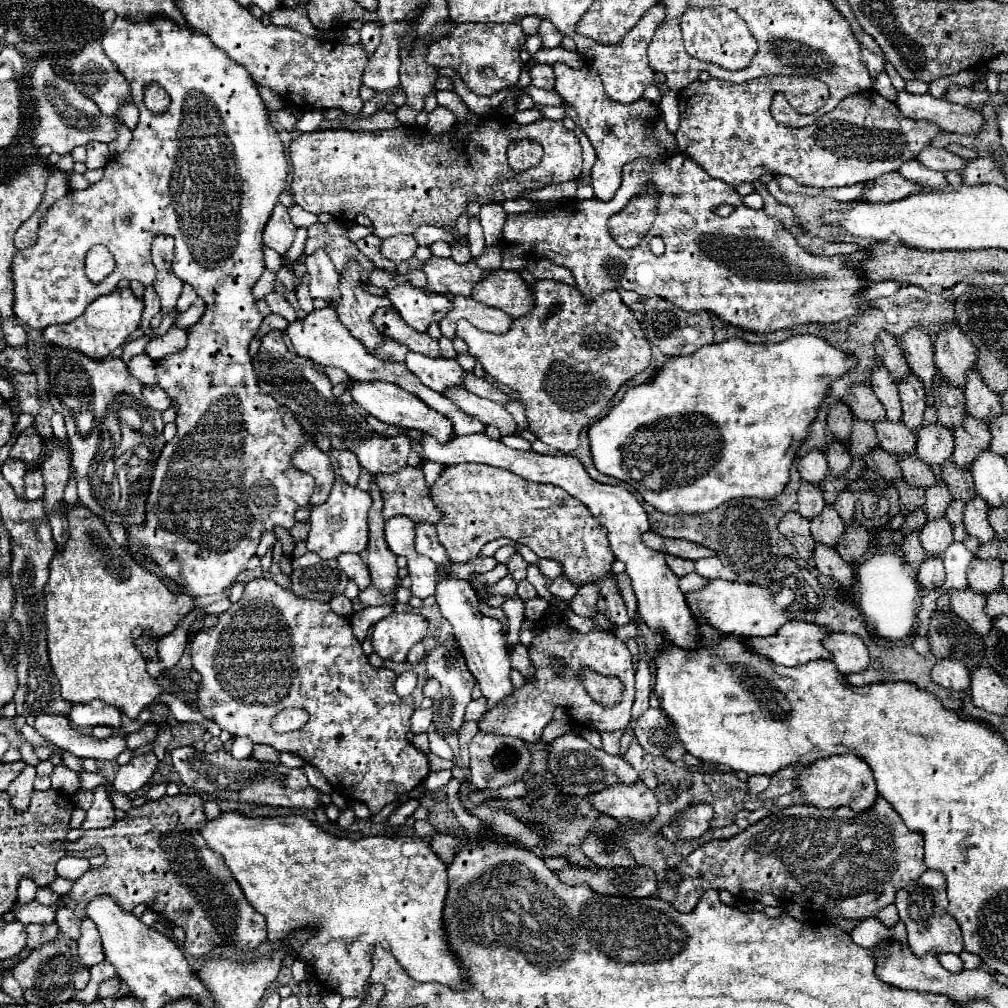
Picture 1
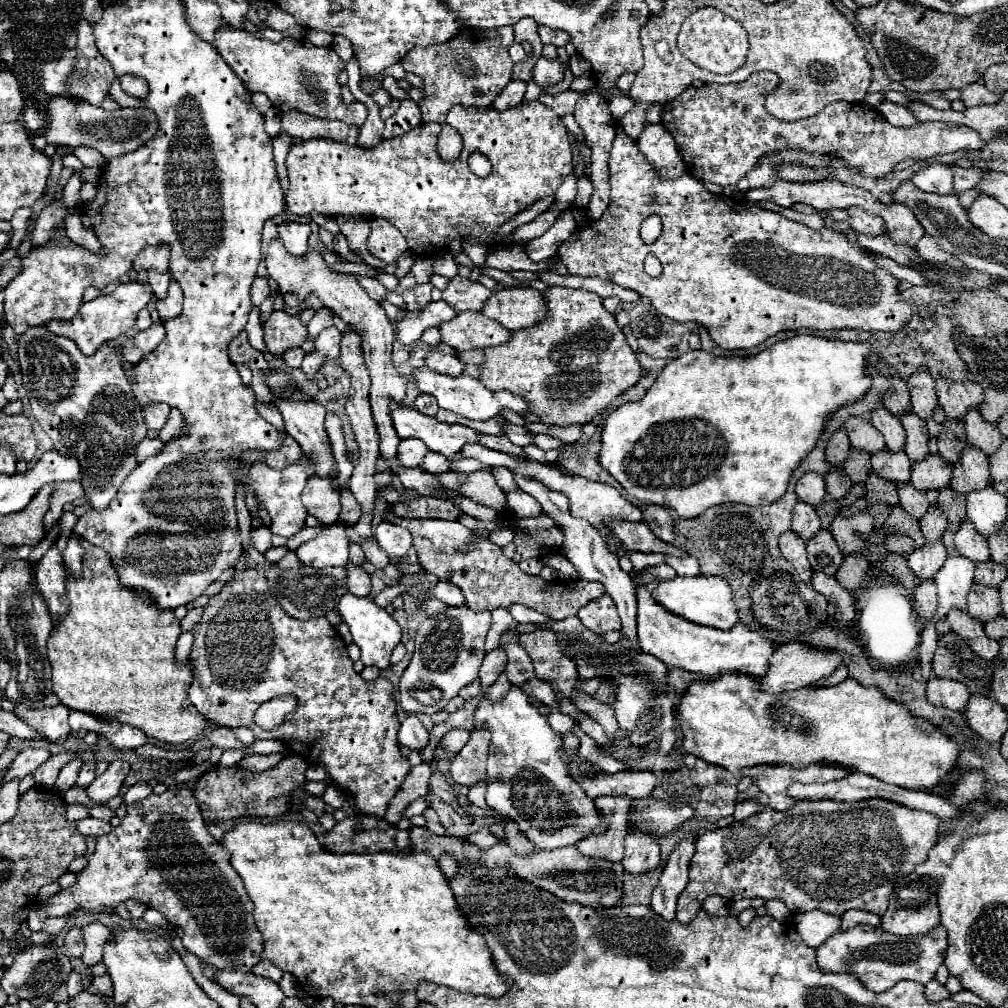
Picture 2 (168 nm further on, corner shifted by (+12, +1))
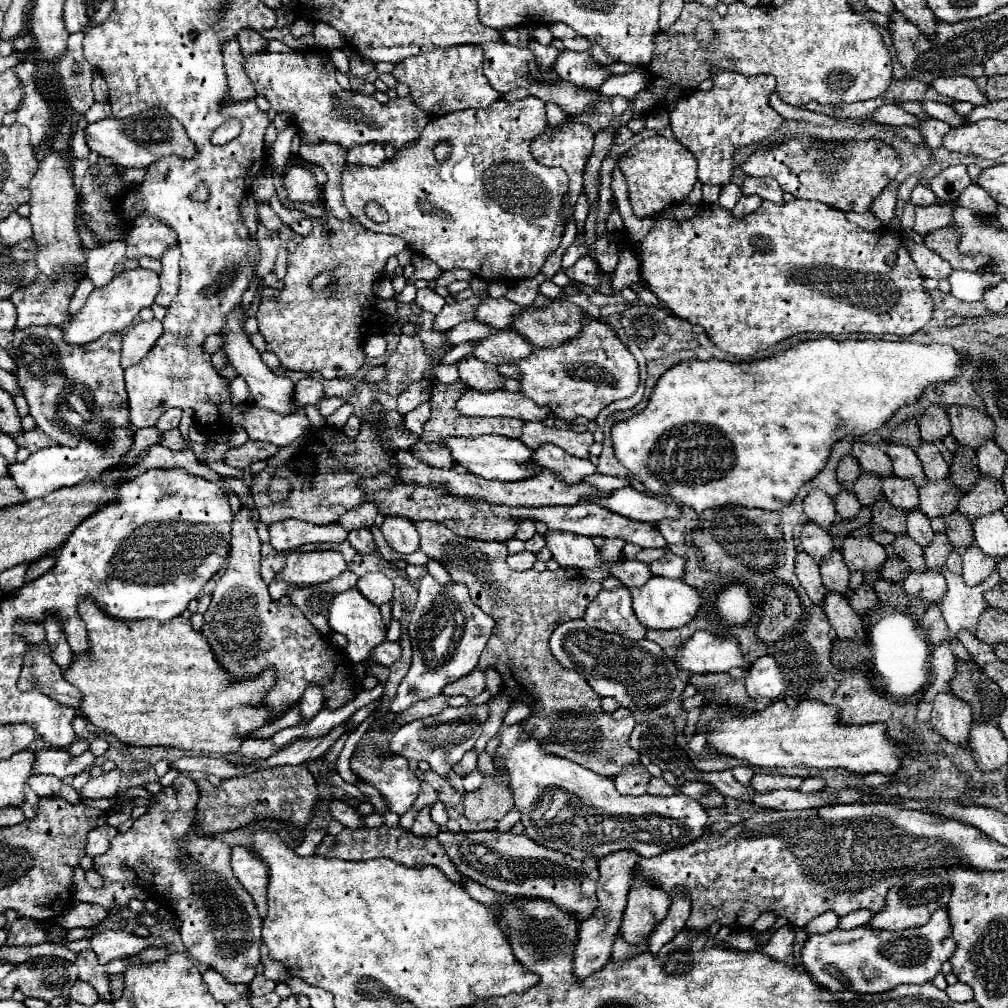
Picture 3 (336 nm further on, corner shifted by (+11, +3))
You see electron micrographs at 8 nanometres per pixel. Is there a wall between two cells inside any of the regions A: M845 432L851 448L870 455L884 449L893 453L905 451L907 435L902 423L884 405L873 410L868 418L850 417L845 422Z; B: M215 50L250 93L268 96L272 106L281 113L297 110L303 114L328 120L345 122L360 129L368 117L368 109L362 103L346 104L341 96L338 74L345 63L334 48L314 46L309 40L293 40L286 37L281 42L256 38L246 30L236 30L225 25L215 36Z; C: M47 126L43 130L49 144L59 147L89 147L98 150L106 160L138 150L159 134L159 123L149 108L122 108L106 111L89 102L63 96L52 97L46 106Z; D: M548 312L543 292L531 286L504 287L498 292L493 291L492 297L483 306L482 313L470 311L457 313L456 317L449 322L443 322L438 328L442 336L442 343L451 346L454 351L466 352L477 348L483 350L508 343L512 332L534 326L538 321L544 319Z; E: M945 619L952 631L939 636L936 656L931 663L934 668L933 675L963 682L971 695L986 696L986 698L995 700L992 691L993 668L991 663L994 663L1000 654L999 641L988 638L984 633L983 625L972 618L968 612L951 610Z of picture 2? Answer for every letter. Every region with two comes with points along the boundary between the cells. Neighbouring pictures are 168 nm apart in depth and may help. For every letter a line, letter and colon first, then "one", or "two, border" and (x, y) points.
A: two, border (868, 418), (870, 423), (880, 433), (886, 448)
B: one
C: one
D: two, border (482, 313), (487, 317), (495, 319), (511, 332)
E: two, border (952, 631), (974, 653), (990, 663)

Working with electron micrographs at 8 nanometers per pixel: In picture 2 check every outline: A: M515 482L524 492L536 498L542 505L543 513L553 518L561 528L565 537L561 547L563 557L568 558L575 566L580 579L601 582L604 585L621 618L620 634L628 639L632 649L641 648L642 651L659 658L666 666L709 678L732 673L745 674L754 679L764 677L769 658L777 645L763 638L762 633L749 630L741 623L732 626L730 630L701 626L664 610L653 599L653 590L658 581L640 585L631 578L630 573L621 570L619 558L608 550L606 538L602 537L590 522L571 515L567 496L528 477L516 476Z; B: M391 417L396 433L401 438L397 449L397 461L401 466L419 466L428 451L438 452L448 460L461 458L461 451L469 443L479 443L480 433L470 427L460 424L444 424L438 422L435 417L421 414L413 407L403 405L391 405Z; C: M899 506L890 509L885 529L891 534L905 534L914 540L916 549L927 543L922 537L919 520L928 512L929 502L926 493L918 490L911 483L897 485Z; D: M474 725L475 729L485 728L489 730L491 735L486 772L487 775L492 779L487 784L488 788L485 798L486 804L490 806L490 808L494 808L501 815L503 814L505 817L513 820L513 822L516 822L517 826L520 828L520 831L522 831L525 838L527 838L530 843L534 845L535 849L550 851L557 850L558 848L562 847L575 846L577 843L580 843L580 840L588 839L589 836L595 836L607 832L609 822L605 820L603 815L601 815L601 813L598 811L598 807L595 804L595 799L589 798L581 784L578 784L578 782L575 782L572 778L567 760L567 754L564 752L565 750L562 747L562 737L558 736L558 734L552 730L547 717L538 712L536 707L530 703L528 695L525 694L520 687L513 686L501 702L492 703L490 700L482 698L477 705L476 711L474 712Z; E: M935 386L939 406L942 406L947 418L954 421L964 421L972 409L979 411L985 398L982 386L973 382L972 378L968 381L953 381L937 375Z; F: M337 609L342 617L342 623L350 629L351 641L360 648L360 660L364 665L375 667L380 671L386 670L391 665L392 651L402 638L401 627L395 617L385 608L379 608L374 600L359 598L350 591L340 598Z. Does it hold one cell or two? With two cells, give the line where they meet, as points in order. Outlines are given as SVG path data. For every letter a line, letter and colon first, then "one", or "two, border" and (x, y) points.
A: two, border (636, 581), (634, 583), (637, 608), (636, 638), (639, 647)
B: two, border (401, 439), (408, 437), (418, 438), (429, 449)
C: two, border (899, 506), (909, 515), (918, 521)
D: one
E: one
F: one

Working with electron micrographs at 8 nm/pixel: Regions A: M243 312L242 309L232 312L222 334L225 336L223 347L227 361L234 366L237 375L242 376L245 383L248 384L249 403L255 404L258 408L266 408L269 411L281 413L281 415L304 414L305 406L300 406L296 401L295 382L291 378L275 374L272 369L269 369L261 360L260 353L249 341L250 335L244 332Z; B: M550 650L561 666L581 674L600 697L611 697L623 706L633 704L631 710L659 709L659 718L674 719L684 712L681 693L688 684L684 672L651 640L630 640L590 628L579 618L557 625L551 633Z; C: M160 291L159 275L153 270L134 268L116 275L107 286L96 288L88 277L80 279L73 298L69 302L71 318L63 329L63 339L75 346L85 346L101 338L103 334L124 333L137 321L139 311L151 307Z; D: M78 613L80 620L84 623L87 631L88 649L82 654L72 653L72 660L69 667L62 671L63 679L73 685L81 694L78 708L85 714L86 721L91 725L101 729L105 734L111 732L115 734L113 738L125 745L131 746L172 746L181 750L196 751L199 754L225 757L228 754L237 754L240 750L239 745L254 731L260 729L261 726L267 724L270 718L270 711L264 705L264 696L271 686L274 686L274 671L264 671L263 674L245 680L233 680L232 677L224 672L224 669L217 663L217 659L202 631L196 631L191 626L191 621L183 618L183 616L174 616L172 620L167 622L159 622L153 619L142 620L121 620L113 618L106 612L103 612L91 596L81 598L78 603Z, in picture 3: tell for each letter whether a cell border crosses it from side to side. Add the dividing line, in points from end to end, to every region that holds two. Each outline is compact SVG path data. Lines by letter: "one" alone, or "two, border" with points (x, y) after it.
A: one
B: one
C: two, border (95, 287), (90, 292), (85, 304), (71, 316)
D: one

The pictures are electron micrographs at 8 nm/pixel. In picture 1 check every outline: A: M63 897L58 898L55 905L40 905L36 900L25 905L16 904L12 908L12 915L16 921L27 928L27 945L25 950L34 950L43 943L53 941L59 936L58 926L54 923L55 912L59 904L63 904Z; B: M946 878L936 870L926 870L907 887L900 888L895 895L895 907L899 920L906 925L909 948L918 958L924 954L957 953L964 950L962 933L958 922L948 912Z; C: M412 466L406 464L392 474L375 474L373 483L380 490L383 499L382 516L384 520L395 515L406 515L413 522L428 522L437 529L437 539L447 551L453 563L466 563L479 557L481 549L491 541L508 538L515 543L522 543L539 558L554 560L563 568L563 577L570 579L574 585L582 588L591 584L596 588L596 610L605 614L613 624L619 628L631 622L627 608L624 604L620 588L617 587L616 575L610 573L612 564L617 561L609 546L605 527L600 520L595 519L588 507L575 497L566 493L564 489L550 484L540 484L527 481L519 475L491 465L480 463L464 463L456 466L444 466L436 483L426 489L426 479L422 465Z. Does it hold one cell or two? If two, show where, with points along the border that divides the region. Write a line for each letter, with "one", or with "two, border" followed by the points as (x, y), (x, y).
A: two, border (53, 922), (47, 924), (30, 923), (26, 927)
B: one
C: two, border (429, 492), (429, 499), (440, 514), (440, 518), (435, 526)

